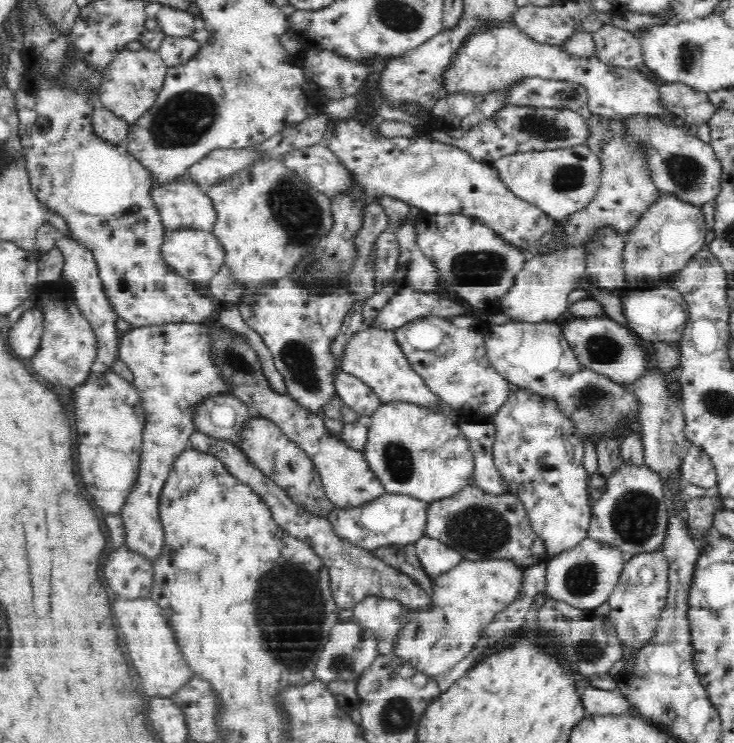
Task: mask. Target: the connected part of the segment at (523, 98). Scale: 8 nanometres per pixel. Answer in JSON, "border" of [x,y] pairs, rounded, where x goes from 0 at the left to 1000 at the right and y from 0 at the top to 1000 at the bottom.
{"border":[[[719,104],[692,127],[692,140],[766,145],[792,153],[796,162],[807,152],[796,117],[777,109]]]}

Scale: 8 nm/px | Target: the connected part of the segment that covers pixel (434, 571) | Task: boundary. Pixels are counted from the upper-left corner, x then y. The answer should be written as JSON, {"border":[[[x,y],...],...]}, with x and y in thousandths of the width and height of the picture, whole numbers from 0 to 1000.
{"border":[[[580,721],[565,729],[565,742],[578,771],[587,781],[616,767],[631,755],[624,742]]]}

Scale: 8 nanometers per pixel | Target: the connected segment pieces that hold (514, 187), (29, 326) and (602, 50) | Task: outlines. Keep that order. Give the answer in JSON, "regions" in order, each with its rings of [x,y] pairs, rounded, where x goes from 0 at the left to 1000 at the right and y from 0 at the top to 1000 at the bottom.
{"regions":[[[[800,194],[768,202],[692,209],[672,218],[670,223],[706,266],[726,275],[762,299],[798,280],[819,249],[820,222]]],[[[52,415],[35,419],[19,436],[11,452],[11,463],[27,482],[46,482],[54,471],[59,452],[59,427]]],[[[823,34],[805,47],[812,58],[812,77],[828,86],[876,92],[876,74],[868,46],[842,39],[837,34]]]]}

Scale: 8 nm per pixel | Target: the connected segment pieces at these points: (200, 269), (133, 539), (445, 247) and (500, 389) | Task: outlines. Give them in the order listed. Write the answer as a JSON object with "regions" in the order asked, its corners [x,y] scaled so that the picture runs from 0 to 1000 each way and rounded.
{"regions":[[[[274,310],[229,311],[225,316],[223,326],[219,328],[219,345],[223,354],[241,371],[248,371],[271,386],[290,377],[308,353],[305,330],[290,314]]],[[[272,435],[221,436],[213,440],[177,443],[163,455],[162,482],[174,491],[183,505],[180,517],[191,534],[189,544],[199,556],[199,565],[196,565],[193,581],[188,641],[162,693],[170,708],[172,738],[177,743],[193,747],[207,759],[225,747],[226,716],[219,701],[218,672],[230,638],[234,635],[237,620],[241,614],[259,603],[257,590],[266,580],[259,564],[259,549],[272,536],[311,529],[300,502],[294,499],[294,494],[283,480],[286,462],[283,462],[283,454],[278,451],[278,441],[281,439]]],[[[583,288],[569,296],[569,328],[582,349],[599,362],[601,396],[625,404],[640,413],[651,415],[668,404],[681,405],[703,382],[704,371],[714,363],[719,343],[699,334],[673,310],[640,292],[612,288]]],[[[638,425],[619,429],[578,428],[553,436],[553,440],[541,444],[538,451],[561,495],[579,511],[587,528],[604,536],[605,541],[619,550],[632,549],[669,563],[687,544],[698,518],[669,491],[662,479],[659,439],[659,433],[649,433],[646,428]]]]}

